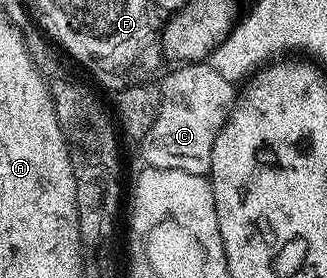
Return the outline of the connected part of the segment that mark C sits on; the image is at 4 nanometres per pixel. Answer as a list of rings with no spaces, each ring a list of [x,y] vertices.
[[[204,61],[178,65],[160,83],[161,107],[155,124],[140,139],[144,165],[155,168],[186,170],[189,174],[208,175],[211,168],[211,148],[215,138],[229,118],[235,101],[233,86],[216,70],[218,67],[205,66]]]

